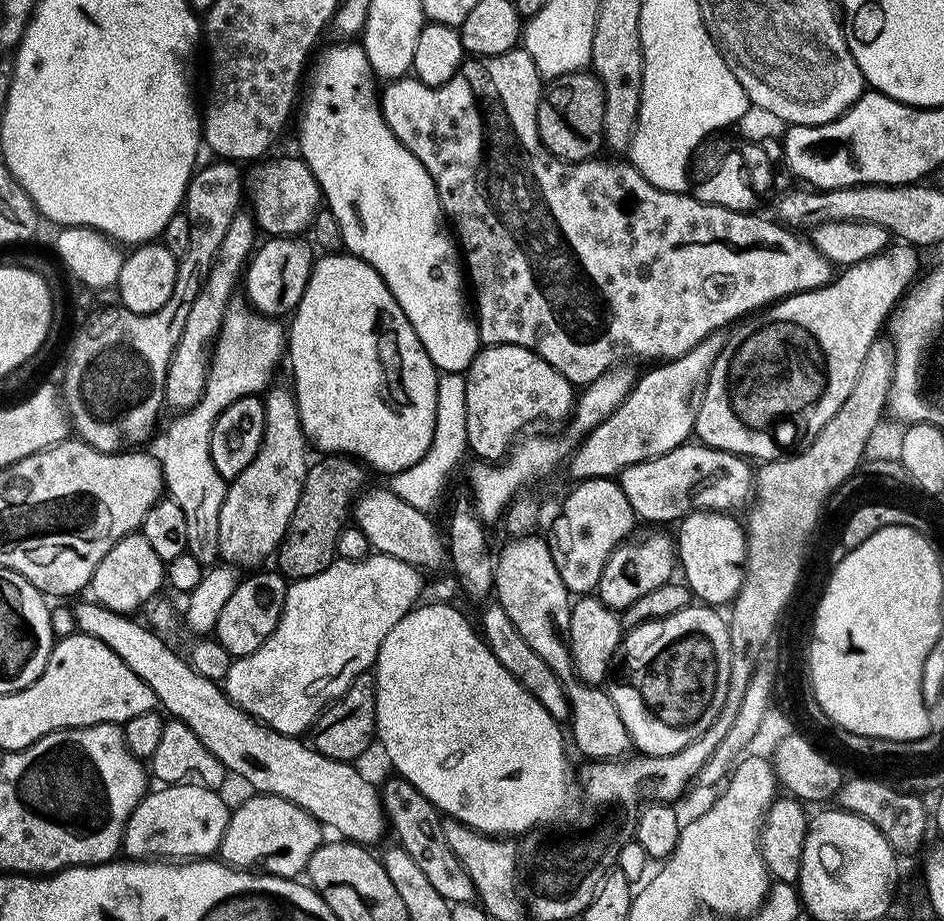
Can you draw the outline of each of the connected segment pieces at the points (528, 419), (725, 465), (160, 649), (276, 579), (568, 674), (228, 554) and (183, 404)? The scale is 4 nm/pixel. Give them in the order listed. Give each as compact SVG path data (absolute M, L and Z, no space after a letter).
M494 344L481 347L476 357L472 359L472 364L467 368L466 434L471 455L476 455L477 461L503 460L510 451L510 445L525 431L523 428L527 424L534 423L539 416L545 416L548 420L567 421L573 407L574 385L566 378L562 378L562 374L558 374L558 370L554 370L554 366L545 362L537 352L531 352L522 346Z
M685 442L658 458L626 466L618 474L618 483L626 502L641 521L649 520L652 523L649 525L664 526L667 520L679 521L693 509L735 513L735 508L749 501L754 486L753 478L753 465L745 457L723 452L709 444Z
M95 602L88 604L75 605L76 627L79 631L88 636L98 638L150 686L156 695L156 703L171 719L180 720L218 758L224 763L225 769L234 775L240 775L246 778L251 791L256 794L266 796L281 796L290 801L291 804L297 804L299 808L304 808L314 819L320 821L325 829L333 828L336 832L341 832L343 839L348 842L355 842L361 846L373 846L380 840L380 835L386 828L386 817L382 803L381 793L375 788L362 773L359 772L357 765L352 762L331 760L317 750L315 747L303 744L303 739L287 736L281 732L275 732L273 728L268 728L265 724L254 719L244 712L231 698L224 693L223 687L217 681L206 678L202 673L193 668L187 659L184 660L163 640L159 631L153 630L147 623L139 624L136 618L131 615L115 612L106 606Z
M256 570L251 574L245 575L240 583L236 585L234 594L230 594L226 606L222 606L222 614L218 614L218 622L216 623L215 639L228 652L229 657L249 656L254 654L254 650L258 650L262 646L262 642L266 642L266 638L270 638L270 634L274 634L274 630L280 621L280 615L284 609L284 595L288 592L288 584L285 577L279 571L260 572L264 570Z
M529 534L527 536L517 536L507 541L509 544L505 546L501 552L495 557L494 563L496 565L496 578L494 581L494 600L502 606L502 610L506 610L507 617L510 618L510 622L514 622L514 630L518 630L518 634L522 634L522 638L526 638L526 642L530 646L530 650L534 650L534 654L538 654L538 658L542 658L542 662L546 662L546 666L550 666L550 670L554 670L554 674L560 680L564 686L564 695L568 698L568 706L570 709L570 721L572 720L572 736L570 732L570 740L576 743L576 748L582 755L588 756L589 761L594 760L619 760L629 755L628 748L633 747L630 734L626 730L626 726L622 722L622 714L618 714L618 706L614 706L612 699L608 697L607 691L603 687L595 684L586 684L579 676L576 675L576 667L572 665L572 651L568 648L568 623L570 622L570 614L572 613L573 601L570 599L570 593L568 588L562 582L562 574L558 574L558 570L554 566L554 558L552 557L552 551L548 548L547 539L540 534Z
M288 386L276 387L269 387L263 397L262 446L254 462L250 462L250 466L246 466L246 470L242 470L242 474L228 484L228 493L220 511L219 559L225 565L239 566L241 569L263 565L260 563L279 549L284 535L288 533L288 523L294 514L294 506L298 506L298 498L310 467L310 445L304 439L304 431L300 429L293 389Z
M248 210L237 211L230 222L226 234L222 237L222 246L218 246L218 258L214 258L214 266L198 294L194 298L194 306L190 306L190 314L186 314L186 326L182 326L182 338L178 338L178 346L172 351L172 361L168 367L168 377L164 383L164 399L167 407L175 410L193 408L204 392L204 383L208 377L208 361L216 335L224 324L224 315L228 303L234 299L235 290L241 283L246 265L257 247L258 229L253 213Z

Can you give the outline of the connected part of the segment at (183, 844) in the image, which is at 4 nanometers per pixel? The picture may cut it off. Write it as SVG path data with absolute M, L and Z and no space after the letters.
M181 782L160 786L157 789L157 792L152 790L145 795L129 818L124 831L123 855L134 860L171 858L176 862L184 862L189 858L211 857L220 847L230 815L229 808L222 802L219 791L215 788L205 788L199 782Z

